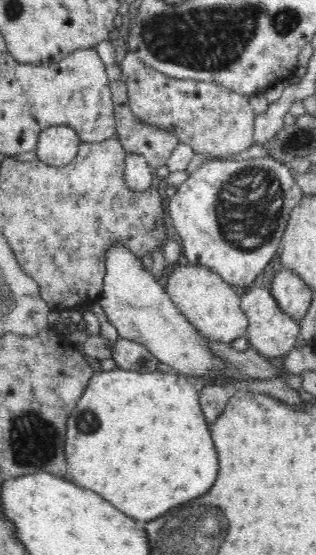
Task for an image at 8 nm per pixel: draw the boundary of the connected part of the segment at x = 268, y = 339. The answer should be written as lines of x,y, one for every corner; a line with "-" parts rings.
251,286
240,294
240,307
248,320
245,336
252,349
266,359
279,359
299,343
300,326
298,321
283,312
276,303
271,291
261,286

